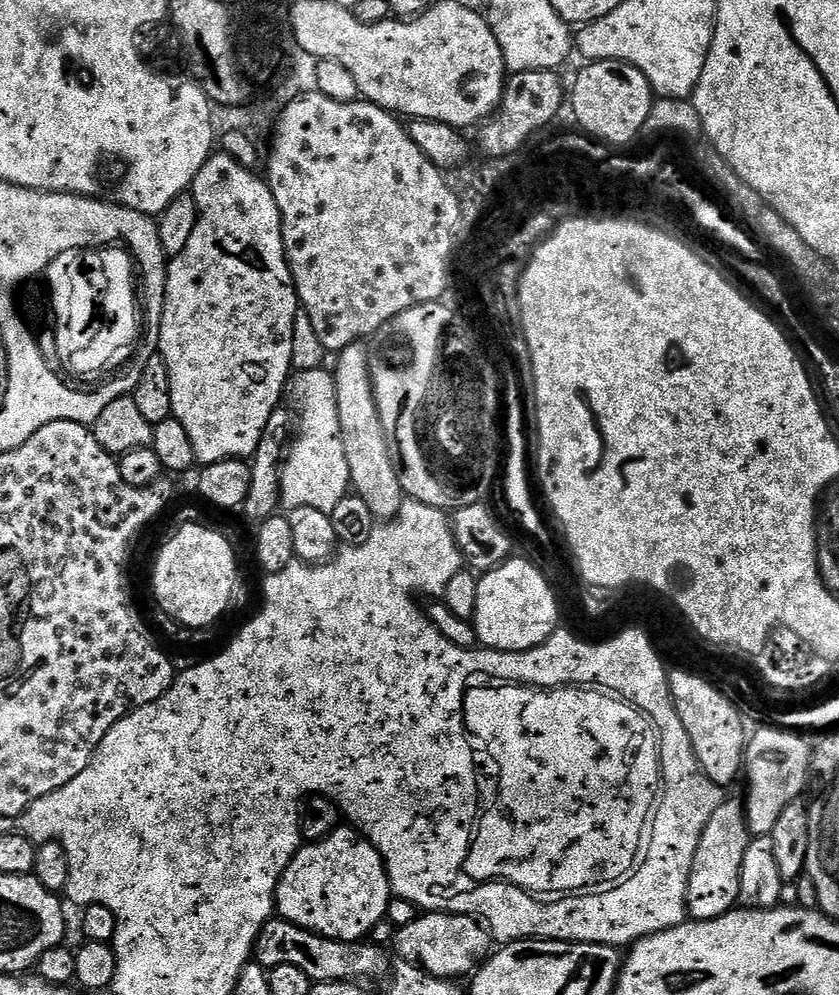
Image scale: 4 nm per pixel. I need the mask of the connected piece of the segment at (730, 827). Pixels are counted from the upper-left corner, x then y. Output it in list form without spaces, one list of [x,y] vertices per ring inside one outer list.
[[[726,798],[718,806],[718,810],[714,810],[710,822],[706,822],[706,830],[702,830],[698,850],[694,854],[694,866],[690,870],[686,886],[686,912],[691,919],[713,920],[737,907],[740,898],[742,858],[746,854],[749,839],[748,818],[744,815],[743,799]]]

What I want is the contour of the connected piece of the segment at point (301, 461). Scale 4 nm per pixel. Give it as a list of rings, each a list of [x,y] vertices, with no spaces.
[[[308,368],[293,377],[291,387],[299,402],[296,409],[296,441],[289,449],[280,474],[280,501],[288,510],[312,507],[328,515],[351,487],[349,462],[342,444],[341,420],[338,418],[335,375],[328,369]]]

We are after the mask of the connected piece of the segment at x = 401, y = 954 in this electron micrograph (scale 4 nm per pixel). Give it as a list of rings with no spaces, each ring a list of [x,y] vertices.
[[[434,912],[419,915],[412,923],[397,929],[392,943],[393,953],[408,964],[415,964],[434,977],[459,979],[471,975],[491,953],[493,947],[491,933],[473,916],[454,915],[452,913]]]

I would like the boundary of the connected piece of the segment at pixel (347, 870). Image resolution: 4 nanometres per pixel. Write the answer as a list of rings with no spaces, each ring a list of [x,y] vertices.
[[[341,826],[326,838],[305,843],[294,854],[276,887],[276,907],[279,919],[288,920],[299,928],[317,932],[331,940],[360,942],[368,938],[379,920],[388,914],[388,904],[394,897],[388,881],[388,867],[378,850],[365,840],[355,827]]]

